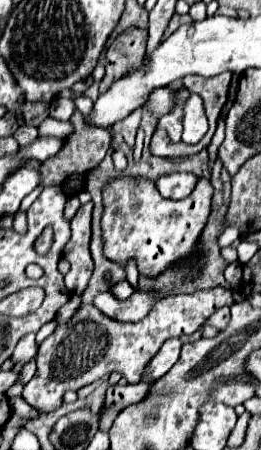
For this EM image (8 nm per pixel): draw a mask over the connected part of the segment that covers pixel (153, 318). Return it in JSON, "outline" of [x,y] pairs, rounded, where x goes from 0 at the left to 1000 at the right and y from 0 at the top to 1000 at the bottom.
{"outline":[[[797,640],[736,653],[674,653],[605,667],[582,693],[529,716],[460,716],[406,698],[391,698],[352,676],[314,676],[299,693],[253,716],[222,724],[207,742],[192,742],[146,778],[138,791],[138,831],[92,858],[84,880],[107,898],[138,902],[161,916],[199,916],[230,907],[238,880],[261,867],[299,871],[330,853],[352,853],[429,827],[460,827],[483,836],[498,853],[536,849],[544,822],[559,804],[613,778],[613,769],[644,751],[682,751],[697,742],[736,742],[759,724],[835,684],[897,676],[889,640]]]}

